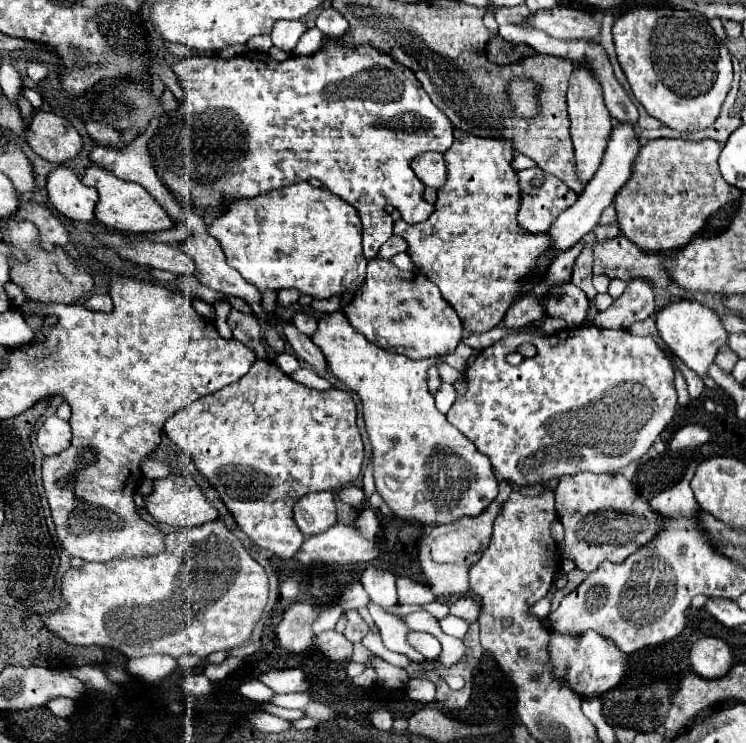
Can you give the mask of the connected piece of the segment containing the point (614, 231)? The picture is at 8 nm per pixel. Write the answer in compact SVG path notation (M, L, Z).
M613 224L613 226L597 226L595 228L595 236L597 236L597 240L601 242L601 240L611 240L611 238L617 238L619 236L619 228Z

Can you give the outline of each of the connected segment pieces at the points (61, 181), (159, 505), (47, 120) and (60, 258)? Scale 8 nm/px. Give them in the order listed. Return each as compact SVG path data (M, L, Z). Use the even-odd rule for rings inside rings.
M65 166L53 170L47 180L49 202L55 210L75 222L95 222L95 204L99 194L95 188L83 186L77 174Z
M175 474L153 480L153 492L145 496L145 508L157 522L173 524L179 528L201 526L219 516L219 512L209 504L205 494L201 492L201 486L191 476L175 476Z
M37 112L27 126L29 146L45 160L63 164L75 158L83 146L79 132L61 116L53 112Z
M7 220L5 232L9 238L9 244L23 246L27 260L25 262L13 262L11 264L11 280L19 284L25 290L25 296L29 302L37 304L73 304L79 298L83 298L87 292L93 290L93 276L81 268L75 266L75 262L61 250L55 248L53 252L45 252L37 244L37 226L33 222L15 222Z

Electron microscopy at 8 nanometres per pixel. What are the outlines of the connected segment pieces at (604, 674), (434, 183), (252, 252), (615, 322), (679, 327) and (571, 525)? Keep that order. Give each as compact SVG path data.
M587 632L581 638L551 634L549 652L551 652L551 664L555 668L555 674L559 678L565 678L565 684L583 698L599 696L607 690L611 690L613 686L619 686L619 682L625 678L627 666L629 666L627 654L623 654L619 648L615 648L615 644L611 640L605 640L605 638L597 636L595 632Z
M425 152L421 154L411 168L415 170L417 178L431 188L441 188L441 184L445 184L447 180L447 168L445 168L445 158L443 154L437 152Z
M309 182L275 188L249 200L237 200L209 226L209 234L221 244L227 264L245 280L257 284L261 292L297 288L301 294L321 300L349 290L357 292L365 280L367 260L361 256L361 220L357 210L329 190L313 188Z
M645 280L627 282L627 290L613 302L611 308L599 312L595 326L599 328L629 328L633 322L645 320L655 310L653 288Z
M681 300L681 302L669 302L655 314L655 326L663 342L669 346L669 350L691 370L695 370L699 376L707 372L707 366L713 362L717 350L727 344L727 332L719 320L719 316L709 310L707 306L693 302L693 300Z
M579 472L575 476L561 476L555 488L555 510L561 524L565 526L565 540L559 544L559 552L563 558L571 558L583 572L595 572L605 560L621 564L633 552L655 540L657 534L663 530L661 516L651 508L645 498L637 496L633 482L627 480L623 474Z

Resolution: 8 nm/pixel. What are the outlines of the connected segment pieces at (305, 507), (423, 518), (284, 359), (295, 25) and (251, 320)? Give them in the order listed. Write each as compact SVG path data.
M317 492L317 494L303 496L295 504L293 512L295 512L297 526L305 536L321 534L337 522L333 494L329 494L329 492L323 492L323 494Z
M331 312L319 318L311 340L321 348L331 374L355 390L363 402L367 434L373 446L373 474L377 492L403 520L417 520L425 526L449 524L461 516L481 514L499 494L499 482L493 466L475 444L453 428L447 418L435 408L435 398L427 390L427 370L435 360L409 360L407 356L385 352L371 344L363 334L355 332L343 312Z
M277 354L275 364L277 366L281 364L281 370L283 372L295 372L299 368L299 360L295 356L291 356L291 354Z
M279 20L277 24L273 24L273 32L271 32L273 46L277 46L285 52L291 52L297 46L297 42L305 30L307 30L307 26L301 20L297 20L297 22Z
M231 310L227 324L229 324L235 340L239 340L247 348L251 348L257 358L267 358L267 344L263 340L259 320L253 314L243 314L239 310Z

